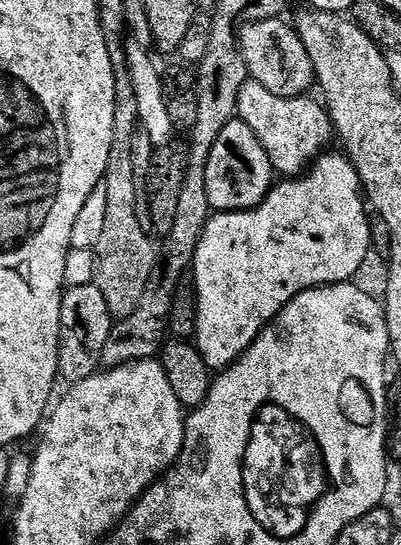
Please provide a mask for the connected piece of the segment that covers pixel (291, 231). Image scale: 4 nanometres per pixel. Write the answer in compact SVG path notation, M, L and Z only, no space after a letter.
M333 152L318 157L307 175L274 184L269 196L257 208L217 211L210 216L191 270L191 280L197 287L195 344L210 371L235 364L291 299L321 285L352 282L356 278L353 276L364 267L373 245L367 197L356 165L344 152Z

